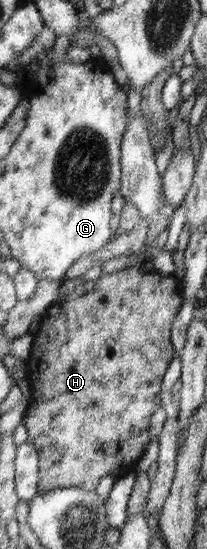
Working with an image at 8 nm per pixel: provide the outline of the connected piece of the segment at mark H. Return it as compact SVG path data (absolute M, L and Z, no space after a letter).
M138 265L123 268L113 273L102 272L101 275L93 280L87 281L85 284L77 288L70 294L65 294L53 301L47 311L41 314L41 325L34 334L34 343L31 356L26 361L25 377L33 390L34 402L29 403L29 409L23 417L28 437L27 443L33 444L37 449L39 456L39 491L52 491L62 488L81 488L85 491L94 490L100 478L103 476L127 474L131 470L125 470L129 466L133 466L141 454L145 452L147 444L149 444L149 423L151 423L151 415L159 408L159 392L161 392L161 380L163 374L167 371L167 364L171 360L171 352L173 346L169 342L171 338L171 326L173 319L177 315L177 310L181 307L181 294L184 294L184 288L175 280L175 276L161 276L161 274L139 272Z

